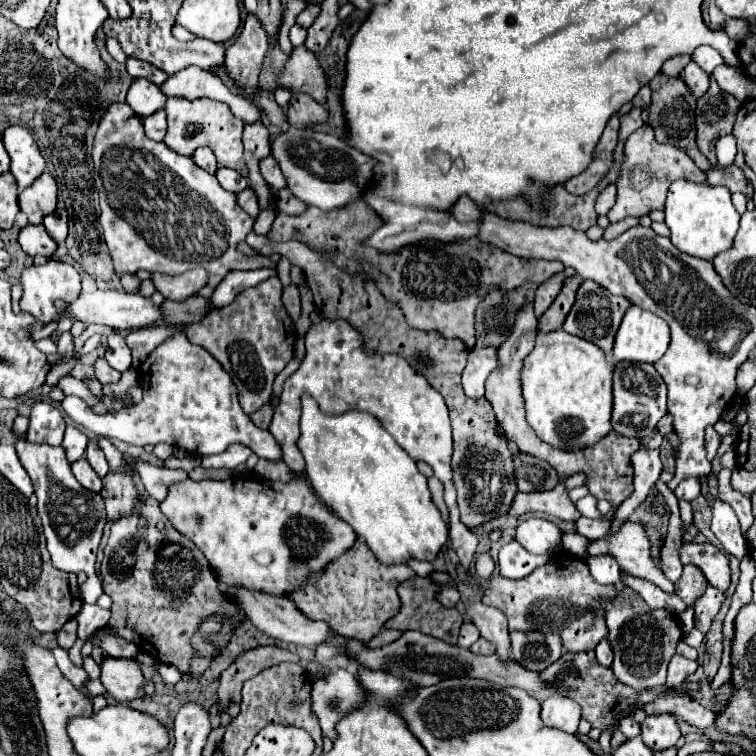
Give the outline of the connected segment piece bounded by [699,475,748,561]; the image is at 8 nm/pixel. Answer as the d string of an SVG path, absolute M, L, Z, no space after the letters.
M707 475L700 477L699 480L701 494L706 497L706 501L712 509L712 533L718 537L718 541L722 543L726 553L730 553L730 555L738 557L738 561L742 561L742 557L748 553L748 547L746 547L746 539L742 535L736 513L732 511L730 505L726 505L720 499L714 499L714 495L710 495Z

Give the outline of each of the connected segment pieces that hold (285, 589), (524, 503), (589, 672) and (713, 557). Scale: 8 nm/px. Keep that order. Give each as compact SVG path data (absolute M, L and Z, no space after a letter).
M304 473L302 479L290 483L246 477L226 481L184 479L168 487L168 497L160 503L160 509L180 533L192 537L192 541L202 549L210 565L220 573L218 587L222 591L228 585L244 585L274 595L292 593L306 583L308 571L324 569L324 565L354 545L354 529L318 503L310 485L304 481Z
M560 479L558 487L544 493L518 493L508 507L508 515L520 517L526 513L544 513L552 519L562 521L576 521L580 513L576 513L576 505L568 497L568 489L564 479Z
M594 651L562 655L560 661L552 663L548 669L542 671L542 679L550 681L550 683L560 681L562 685L576 689L576 691L568 691L568 697L578 701L580 707L582 707L582 717L586 721L590 721L592 727L598 727L598 729L606 729L608 725L612 725L620 717L620 711L628 709L638 697L638 691L634 691L632 687L626 687L620 681L616 681L612 669L598 665Z
M684 543L680 549L680 559L684 565L696 565L706 581L720 589L726 591L730 585L730 567L726 555L714 547L712 543Z

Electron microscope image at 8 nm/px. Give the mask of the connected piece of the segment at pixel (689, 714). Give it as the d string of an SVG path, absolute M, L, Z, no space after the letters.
M664 695L656 697L656 701L644 705L644 711L648 715L658 715L658 713L672 713L676 717L684 717L686 723L706 729L714 723L714 713L706 707L702 707L696 699L692 697L674 697L674 695Z

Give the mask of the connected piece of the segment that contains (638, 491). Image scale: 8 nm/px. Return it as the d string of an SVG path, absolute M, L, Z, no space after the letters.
M642 447L636 453L630 455L632 467L634 469L634 491L618 509L616 519L612 521L611 529L618 529L622 521L626 521L634 509L648 497L650 487L654 485L654 481L660 477L662 473L662 463L660 463L660 449L648 449Z

